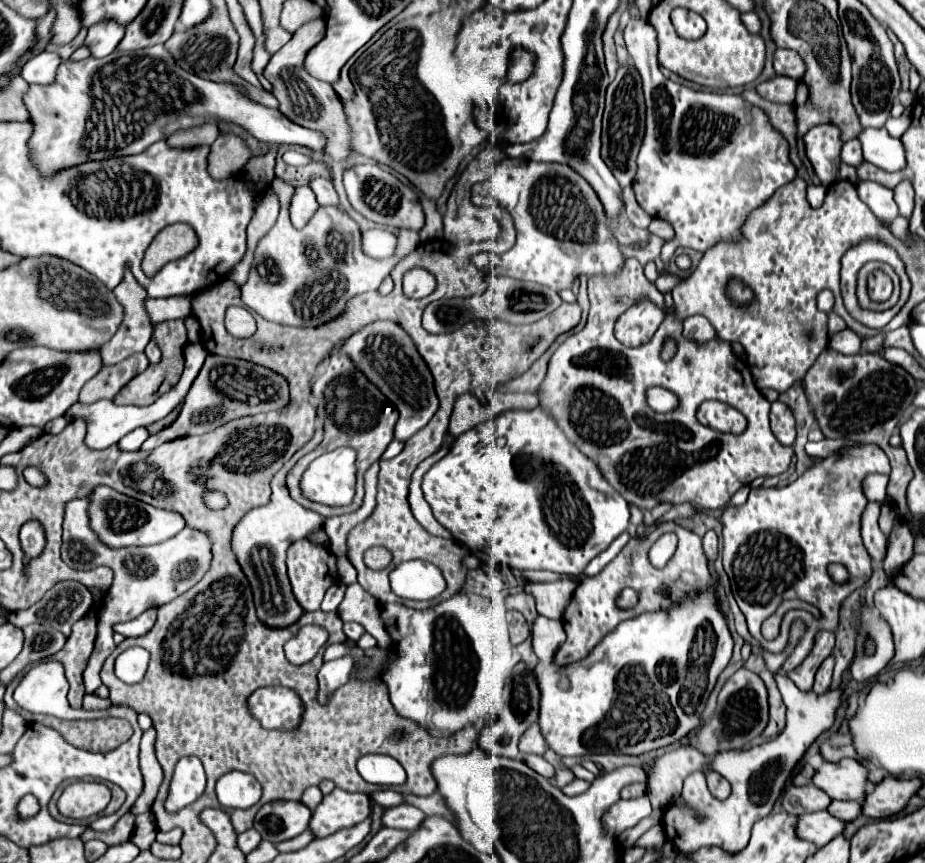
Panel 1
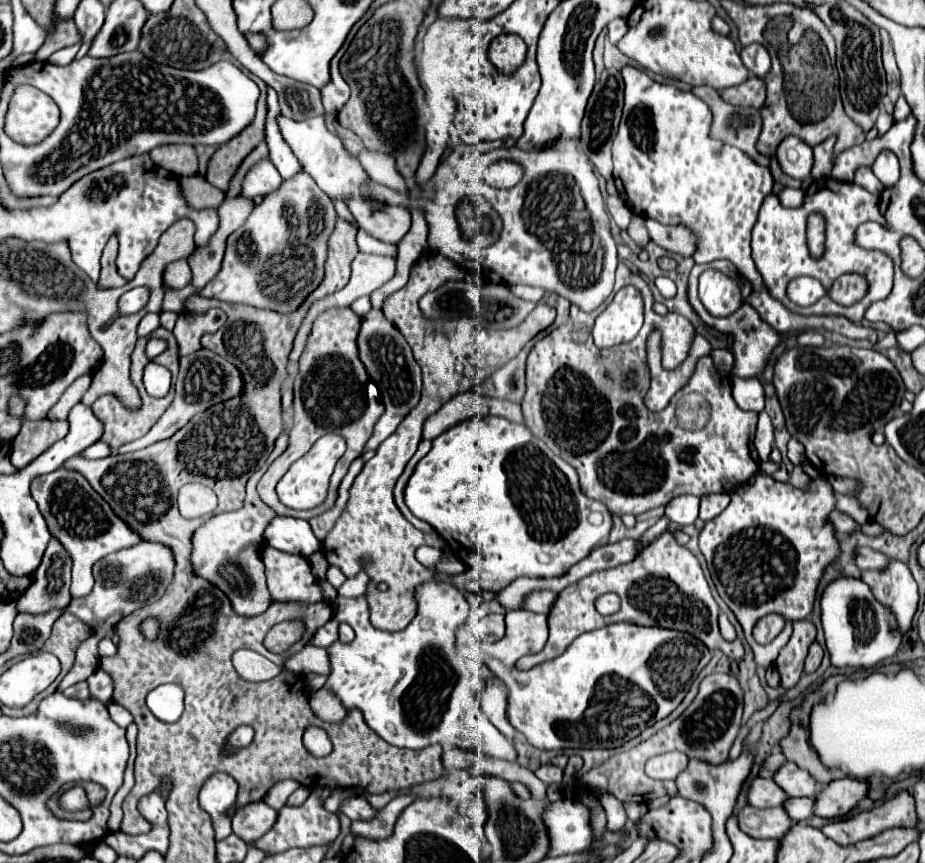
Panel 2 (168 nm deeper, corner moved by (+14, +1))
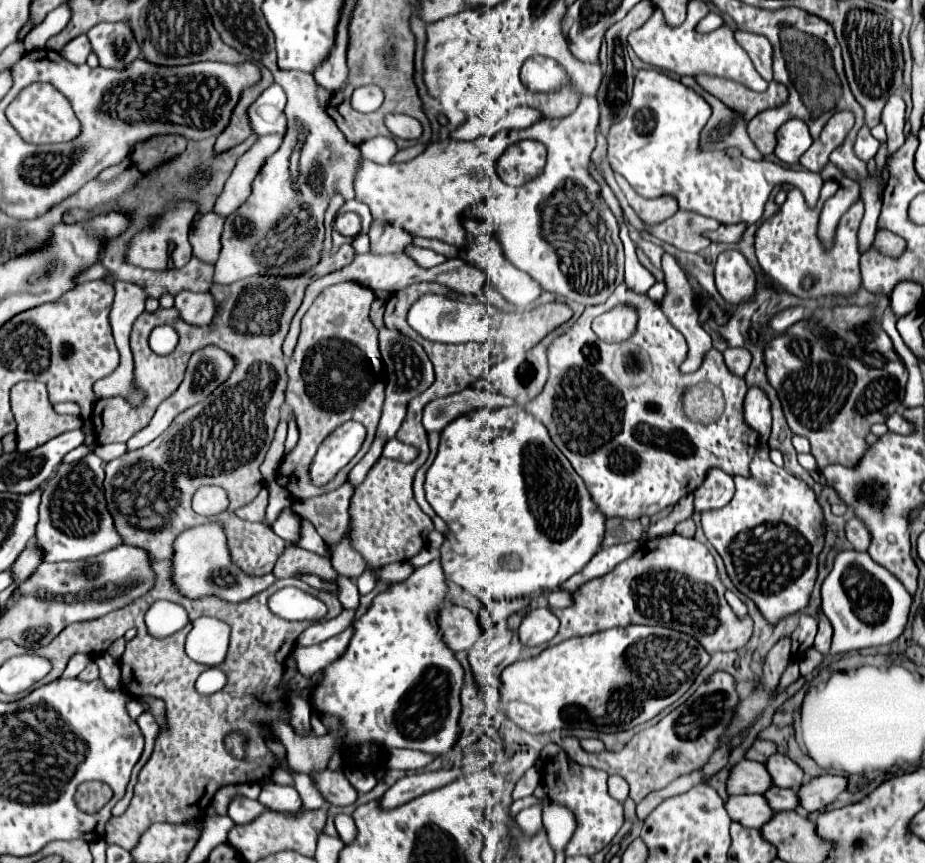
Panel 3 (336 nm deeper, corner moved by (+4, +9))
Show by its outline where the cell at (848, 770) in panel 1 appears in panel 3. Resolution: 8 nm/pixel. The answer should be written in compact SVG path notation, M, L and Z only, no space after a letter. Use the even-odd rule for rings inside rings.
M774 753L768 757L764 767L770 773L770 779L776 787L788 787L794 791L800 789L802 779L804 779L804 771L790 757Z

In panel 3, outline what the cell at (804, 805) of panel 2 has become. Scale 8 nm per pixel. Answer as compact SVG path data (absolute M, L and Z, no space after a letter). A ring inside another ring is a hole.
M770 787L764 797L768 799L768 805L774 811L788 811L788 809L798 809L798 795L792 789L780 789L780 787Z

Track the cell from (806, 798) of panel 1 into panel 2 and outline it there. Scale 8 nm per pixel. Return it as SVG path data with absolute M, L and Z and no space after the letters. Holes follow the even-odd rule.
M754 779L752 785L750 785L750 791L748 791L748 803L752 807L758 807L758 809L766 809L766 807L778 807L778 805L784 805L788 799L786 791L782 791L772 779Z

